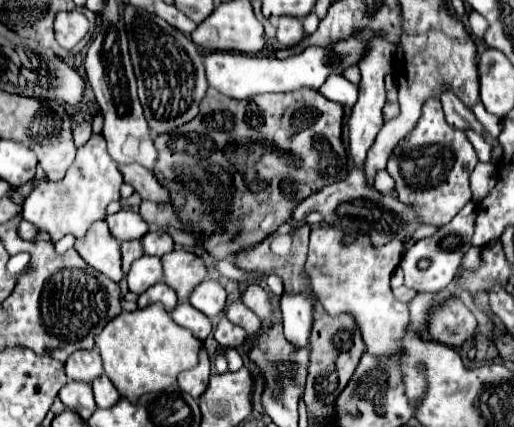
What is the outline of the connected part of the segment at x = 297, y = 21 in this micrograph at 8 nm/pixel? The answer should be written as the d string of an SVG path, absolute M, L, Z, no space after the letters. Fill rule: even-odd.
M281 16L279 26L277 26L277 40L279 40L279 44L285 46L285 48L291 48L291 46L299 44L303 38L305 38L305 32L303 32L301 18Z

